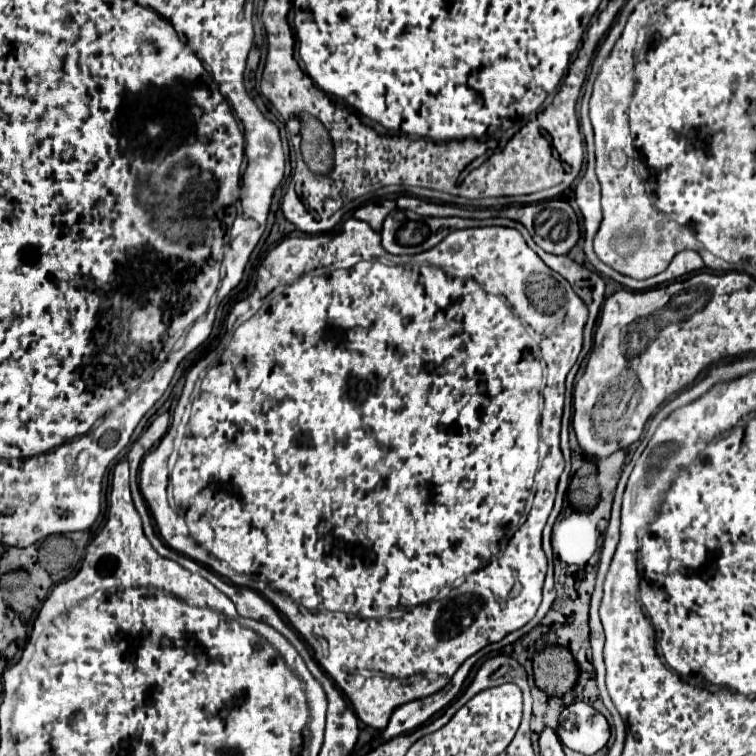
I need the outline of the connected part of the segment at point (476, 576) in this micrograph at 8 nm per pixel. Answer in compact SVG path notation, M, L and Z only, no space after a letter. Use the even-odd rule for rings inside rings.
M351 217L351 219L347 219L347 221L343 221L343 223L341 223L341 225L339 225L339 227L337 227L337 231L335 231L335 233L333 233L333 231L331 231L331 233L323 233L323 235L311 235L311 237L307 237L307 235L304 235L304 234L299 234L299 235L298 235L298 234L297 234L297 235L290 235L290 236L289 236L289 237L285 237L285 238L283 238L283 239L282 239L282 240L281 240L281 242L280 242L280 243L279 243L279 245L277 245L277 247L275 247L275 249L273 249L273 251L271 251L271 253L269 253L269 255L267 255L267 257L265 257L265 259L263 259L263 261L261 261L261 264L260 264L260 265L259 265L259 268L258 268L258 270L257 270L257 275L258 275L258 278L257 278L257 282L256 282L256 287L255 287L255 291L254 291L254 292L253 292L253 293L252 293L252 294L251 294L251 295L249 295L249 296L248 296L248 298L245 298L245 299L243 299L243 300L241 300L241 301L238 301L238 302L236 302L236 303L235 303L235 304L234 304L234 306L233 306L233 308L232 308L232 309L231 309L231 311L230 311L230 313L229 313L229 314L234 314L234 313L235 313L235 314L239 314L239 317L238 317L238 318L237 318L237 320L236 320L236 322L235 322L235 324L234 324L234 326L233 326L233 330L232 330L232 331L231 331L231 332L230 332L230 333L229 333L229 334L227 334L227 335L226 335L226 336L225 336L225 337L224 337L224 341L225 341L225 343L226 343L226 344L225 344L225 348L224 348L224 349L223 349L223 351L222 351L222 352L221 352L221 354L222 354L222 359L221 359L221 362L219 362L219 363L217 363L217 364L215 364L215 365L212 365L212 366L210 366L210 367L209 367L209 368L208 368L208 371L207 371L207 374L206 374L206 375L205 375L205 379L202 379L202 381L201 381L201 391L199 391L199 397L191 397L191 417L189 417L189 423L187 423L187 433L185 433L185 439L183 439L183 440L182 440L182 441L177 441L177 440L175 440L175 438L174 438L174 437L175 437L175 433L173 433L173 431L169 431L169 433L167 433L167 434L166 434L166 435L165 435L165 436L164 436L164 437L163 437L163 438L162 438L162 439L161 439L161 443L159 443L159 445L157 445L157 447L155 447L155 449L151 449L151 451L149 451L149 453L147 453L147 455L145 455L145 459L143 459L143 461L142 461L142 463L141 463L141 469L139 469L139 488L140 488L140 491L141 491L141 494L142 494L142 495L143 495L143 498L145 498L145 501L147 501L147 505L149 505L149 509L151 509L151 515L153 515L153 519L155 519L155 523L157 523L157 529L159 529L159 535L161 535L161 539L163 539L163 541L165 541L165 543L167 543L167 545L169 545L169 547L171 547L171 549L175 549L175 551L179 551L179 553L183 553L183 555L187 555L187 557L191 557L191 559L193 559L193 561L199 561L199 563L203 563L203 565L205 565L205 567L209 567L209 569L211 569L211 571L213 571L213 573L217 573L217 575L221 575L221 577L225 577L225 579L229 579L229 581L231 581L231 583L235 583L235 585L241 585L241 587L251 587L251 589L255 589L255 591L259 591L259 593L263 593L263 597L265 597L265 599L267 599L267 601L271 601L271 603L273 603L273 605L275 605L275 607L277 607L277 609L279 609L279 611L281 611L281 613L283 613L283 615L285 615L285 617L287 617L287 621L289 621L289 623L291 623L291 625L293 625L293 627L295 627L295 629L297 629L297 633L301 633L301 637L303 637L303 641L305 641L305 643L307 643L307 645L309 645L309 647L313 647L313 655L315 655L315 659L317 659L317 663L319 663L319 665L321 665L321 667L323 667L323 669L325 669L325 671L327 671L327 675L329 675L329 677L333 677L333 681L335 681L335 683L337 683L337 687L339 687L339 689L341 689L341 691L343 691L343 693L345 693L345 695L347 695L347 697L349 697L349 701L351 701L351 705L353 705L353 709L355 709L355 713L357 713L357 717L359 717L359 719L361 719L361 721L363 721L363 723L365 723L365 725L369 725L369 727L373 727L373 729L385 729L385 727L387 727L387 723L389 723L389 719L391 719L391 713L393 713L393 711L395 711L395 709L397 709L397 707L401 707L401 705L405 705L405 703L409 703L409 701L415 701L415 699L423 699L423 697L427 697L427 695L433 695L433 693L437 693L437 691L441 691L441 689L443 689L443 687L445 687L445 685L447 685L447 683L449 683L449 681L451 681L451 677L453 677L453 675L455 675L455 671L457 671L457 669L459 669L459 667L461 667L461 665L463 665L463 661L465 661L465 659L467 659L467 657L471 657L471 655L475 655L475 653L477 653L477 651L479 651L479 649L483 649L483 647L487 647L487 645L489 645L489 643L497 643L497 641L501 641L501 639L503 639L503 637L505 637L505 635L509 635L509 633L511 633L511 631L517 631L517 629L521 629L521 627L523 627L523 625L527 625L527 623L529 623L529 621L531 621L531 619L533 619L533 617L535 617L535 613L537 613L537 609L539 609L539 605L541 605L541 589L543 589L543 581L545 581L545 571L547 571L547 559L545 559L545 553L543 553L543 549L541 549L541 531L543 531L543 527L545 527L545 525L546 525L546 523L547 523L547 520L548 520L548 517L549 517L549 515L550 515L550 513L551 513L551 511L552 511L552 509L553 509L553 503L555 503L555 495L557 495L557 484L558 484L558 481L559 481L559 475L561 475L561 471L563 471L563 470L564 470L564 466L565 466L565 462L564 462L564 458L563 458L563 454L562 454L562 452L561 452L561 449L560 449L560 430L561 430L561 419L562 419L562 415L563 415L563 407L564 407L564 400L565 400L565 397L564 397L564 394L565 394L565 377L567 377L567 373L569 373L569 369L571 369L571 367L573 367L573 365L575 365L575 361L577 361L577 357L579 357L579 353L581 353L581 347L583 347L583 327L585 327L585 321L587 321L587 305L585 305L585 303L583 303L583 301L581 301L581 299L579 299L579 295L577 295L577 293L575 293L575 291L573 291L573 289L571 289L571 285L569 285L569 283L567 283L567 281L565 281L565 279L563 279L563 277L561 277L561 275L559 275L559 273L555 273L555 271L551 271L551 269L549 269L549 267L547 267L547 265L545 265L545 263L544 263L544 262L543 262L543 261L542 261L542 259L541 259L541 257L539 257L539 255L537 255L537 253L535 253L535 251L533 251L533 249L531 249L531 247L529 247L529 245L527 245L527 243L525 243L525 239L523 239L523 235L521 235L521 233L519 233L519 231L517 231L517 229L507 229L507 227L477 227L477 229L461 229L461 231L453 231L453 233L449 233L449 237L447 237L447 239L443 239L443 241L441 241L441 243L439 243L439 245L435 245L435 247L433 247L433 249L429 249L429 251L425 251L425 253L418 253L418 254L415 254L415 255L403 255L403 256L400 256L400 255L397 255L397 256L396 256L396 255L389 255L389 253L387 253L387 251L385 251L385 249L383 249L383 251L381 251L381 241L379 241L379 233L377 233L377 231L373 231L373 229L371 229L371 227L369 227L369 225L367 225L367 223L363 223L363 221L359 221L359 219L353 219L353 217ZM351 255L357 255L357 261L359 261L359 263L357 263L357 265L355 265L355 264L356 264L356 263L355 263L355 262L354 262L354 263L353 263L353 261L352 261L352 262L351 262L351 261L345 261L345 260L346 260L346 259L347 259L347 258L348 258L348 257L349 257L349 256L351 256ZM337 260L339 260L339 265L340 265L340 263L341 263L341 262L342 262L342 268L343 268L343 269L333 269L333 271L327 271L327 269L331 269L331 265L333 265L333 263L337 263ZM321 267L323 267L323 269L325 269L325 271L323 271L323 273L321 273L321 271L313 271L313 273L305 273L305 275L303 275L303 277L299 277L299 279L297 279L297 281L295 281L295 277L297 277L297 275L299 275L299 273L303 273L303 271L311 271L311 269L321 269ZM503 543L505 543L505 551L503 551L503 555L501 555L501 557L497 557L497 555L499 555L499 551L501 551L501 549L499 549L499 547L501 547L501 545L503 545ZM443 587L449 587L449 589L451 589L451 593L449 593L449 595L447 595L447 597L445 597L445 599L437 599L437 595L439 595L439 591L441 591L441 589L443 589ZM393 611L403 611L403 615L401 615L401 617L397 617L397 619L391 619L391 617L389 617L389 613L393 613Z

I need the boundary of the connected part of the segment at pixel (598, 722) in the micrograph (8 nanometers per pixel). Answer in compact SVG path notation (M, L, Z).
M573 703L559 717L561 743L583 755L595 755L609 741L609 723L589 703Z

